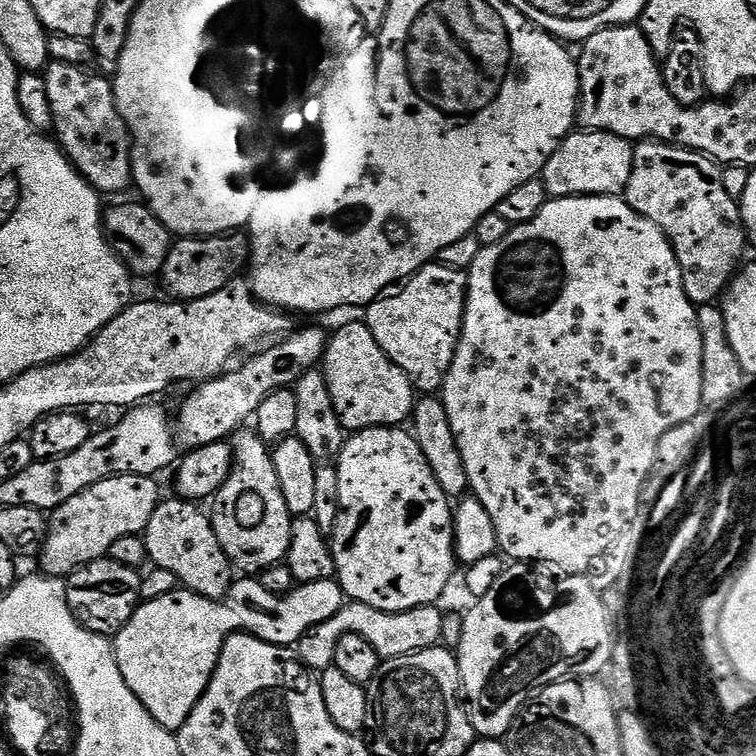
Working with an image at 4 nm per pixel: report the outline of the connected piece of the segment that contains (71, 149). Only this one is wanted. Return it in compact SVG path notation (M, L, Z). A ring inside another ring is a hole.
M52 62L44 69L46 95L50 98L54 139L64 151L64 157L75 166L82 179L101 194L124 192L133 187L132 138L116 105L116 89L107 75L97 74L87 68L70 66L66 62Z

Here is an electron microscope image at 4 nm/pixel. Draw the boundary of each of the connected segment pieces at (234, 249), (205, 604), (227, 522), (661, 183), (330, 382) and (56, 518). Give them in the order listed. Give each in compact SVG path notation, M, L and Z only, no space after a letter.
M243 231L222 236L201 236L180 238L173 243L170 254L164 263L162 281L171 299L183 302L197 300L220 290L231 280L237 279L245 271L250 260L250 240Z
M256 578L237 579L222 600L211 600L187 590L162 594L162 598L143 601L130 618L130 622L126 622L126 626L122 626L122 630L116 633L114 647L118 670L122 670L122 678L126 678L126 686L130 686L138 702L146 706L150 718L154 718L154 722L158 722L165 730L175 734L186 722L186 718L190 718L194 706L208 689L208 683L222 654L222 646L228 641L229 636L243 631L249 634L255 633L256 627L260 624L259 631L266 642L281 646L296 646L311 628L326 622L326 618L334 618L334 614L338 614L338 610L342 610L345 603L344 591L340 589L335 579L301 584L284 596L270 594L270 590L266 590L266 586L262 586Z
M241 430L231 437L232 469L223 486L211 497L210 519L222 550L226 550L233 569L240 574L259 574L270 566L281 563L290 550L290 530L294 517L282 498L282 486L278 486L278 474L274 474L274 462L269 445L256 430Z
M646 140L633 147L630 182L622 196L642 218L650 218L672 243L682 266L686 298L697 306L716 304L741 267L746 249L740 206L737 197L726 194L721 165L677 144Z
M367 323L344 324L329 335L322 371L330 398L334 398L334 410L338 410L338 418L349 433L360 432L363 428L400 426L411 417L417 393L404 371L386 358Z
M111 476L86 490L82 494L74 494L70 502L62 502L50 514L48 533L44 539L44 549L40 551L38 563L41 564L43 575L53 578L67 578L90 562L103 560L107 557L110 546L118 542L118 538L139 536L150 522L154 510L162 502L160 488L151 476Z

